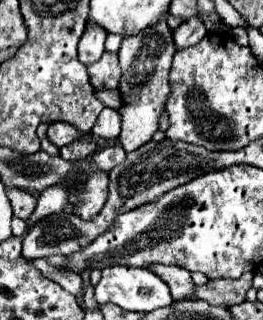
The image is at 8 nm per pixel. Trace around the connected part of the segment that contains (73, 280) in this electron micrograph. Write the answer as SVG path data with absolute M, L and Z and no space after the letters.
M34 259L32 265L34 265L44 277L50 277L52 281L60 283L60 287L66 289L68 293L78 295L80 291L84 291L84 279L82 279L78 273L64 271L64 269L58 269L58 267L52 267L52 265L48 265L44 259Z

